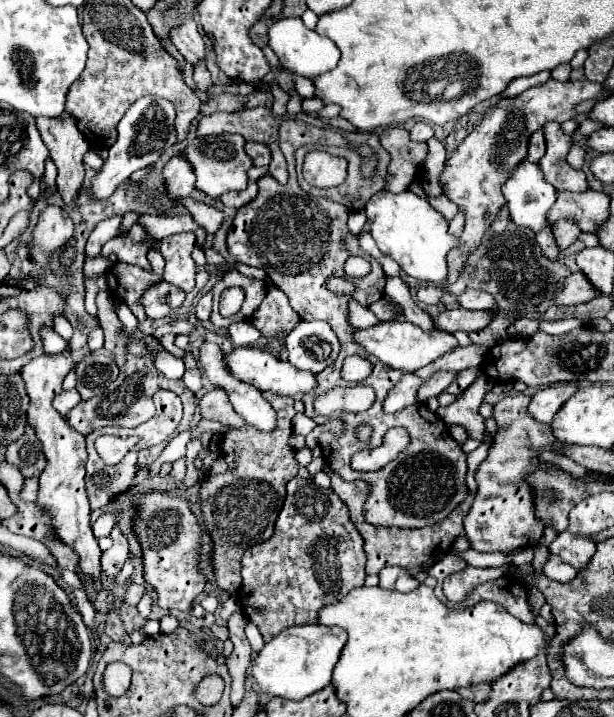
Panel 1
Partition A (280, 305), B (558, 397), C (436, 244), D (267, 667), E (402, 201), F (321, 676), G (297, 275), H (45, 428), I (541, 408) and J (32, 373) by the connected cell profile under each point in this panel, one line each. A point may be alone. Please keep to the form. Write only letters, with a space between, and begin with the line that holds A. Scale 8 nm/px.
A
B I
C E
D F
G
H J

